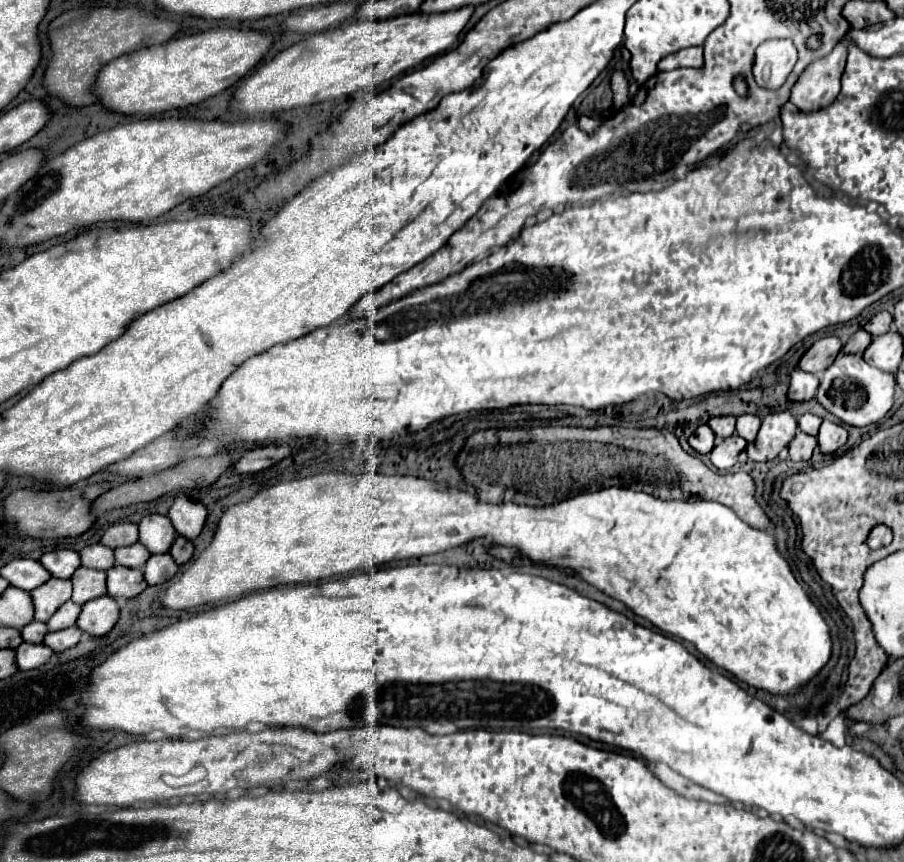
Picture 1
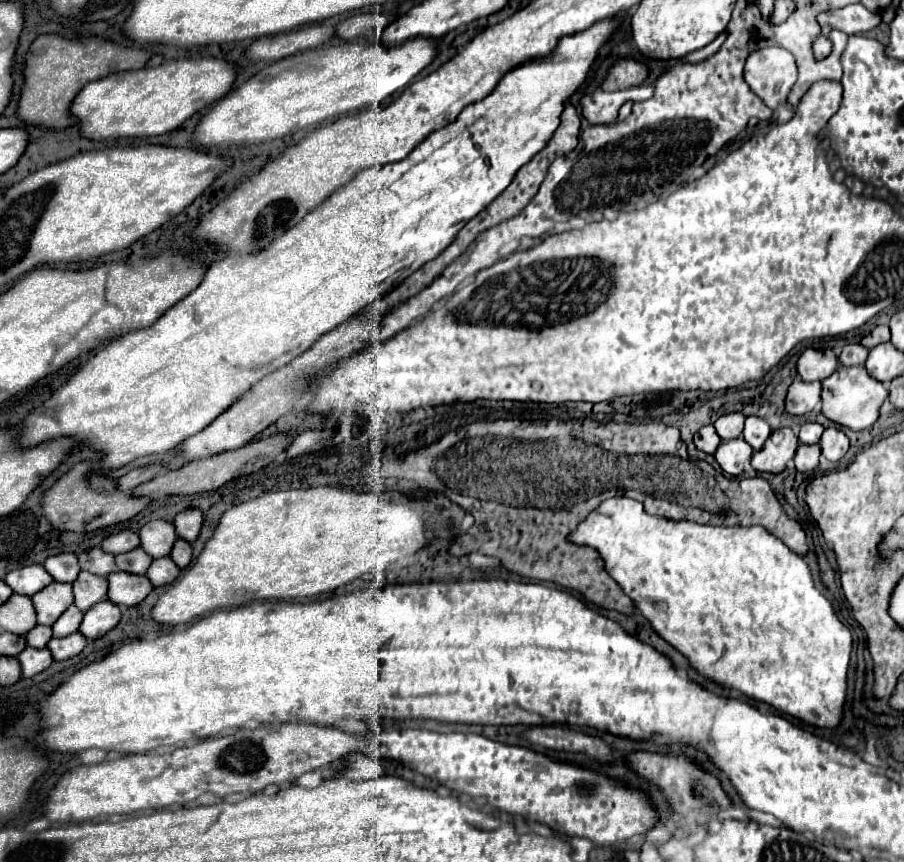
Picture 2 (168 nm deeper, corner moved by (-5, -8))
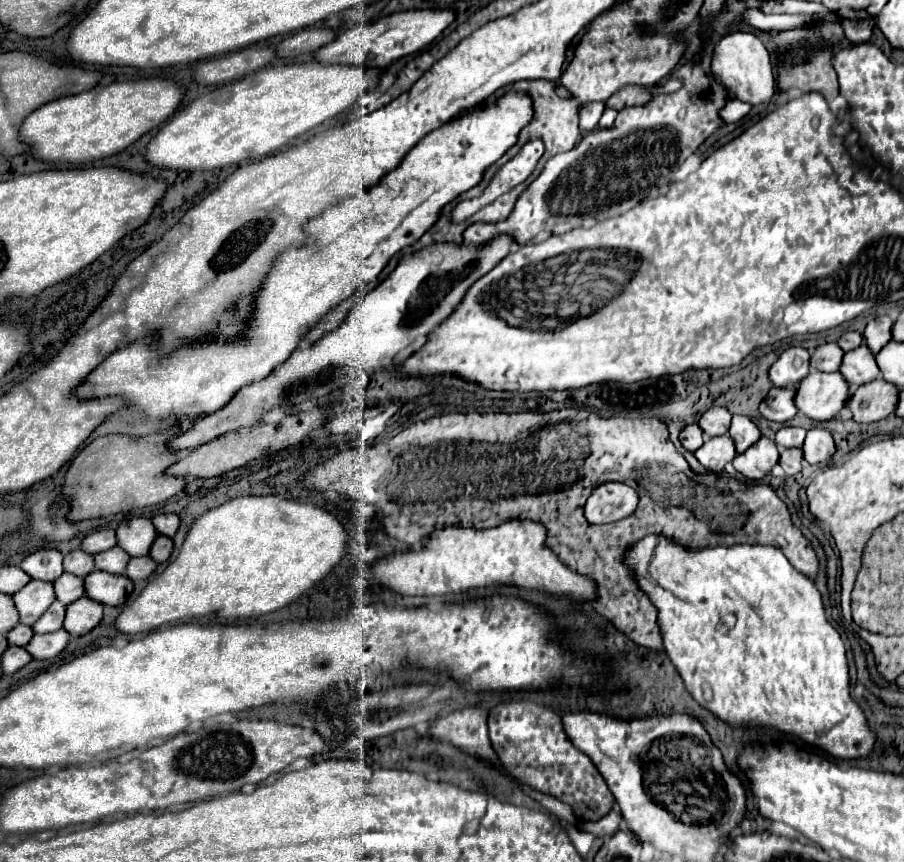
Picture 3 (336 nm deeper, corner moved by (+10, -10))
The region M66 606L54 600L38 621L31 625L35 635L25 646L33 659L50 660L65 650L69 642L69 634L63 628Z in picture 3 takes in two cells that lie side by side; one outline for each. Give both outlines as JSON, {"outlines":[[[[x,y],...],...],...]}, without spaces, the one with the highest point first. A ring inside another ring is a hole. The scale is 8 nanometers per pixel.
{"outlines":[[[[54,600],[46,612],[39,617],[38,621],[31,625],[34,634],[46,634],[59,631],[63,628],[66,606],[58,600]]],[[[64,628],[52,633],[35,634],[25,648],[33,659],[50,660],[65,650],[69,638],[70,636]]]]}

